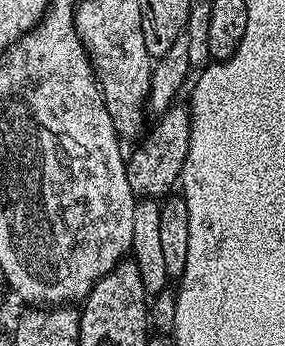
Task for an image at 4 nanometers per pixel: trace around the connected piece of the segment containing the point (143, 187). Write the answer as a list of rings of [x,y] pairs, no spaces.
[[[173,104],[159,114],[160,120],[153,130],[153,135],[132,155],[128,155],[125,167],[127,180],[134,195],[142,199],[161,200],[170,193],[169,190],[181,181],[181,169],[187,160],[187,148],[191,140],[191,120],[188,105]]]

